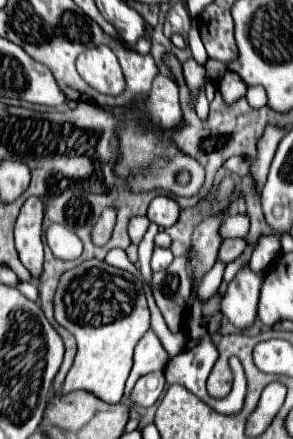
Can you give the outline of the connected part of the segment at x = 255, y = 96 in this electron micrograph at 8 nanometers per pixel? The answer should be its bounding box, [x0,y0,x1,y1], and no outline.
[245,87,267,107]

